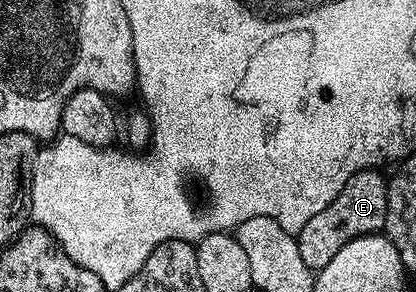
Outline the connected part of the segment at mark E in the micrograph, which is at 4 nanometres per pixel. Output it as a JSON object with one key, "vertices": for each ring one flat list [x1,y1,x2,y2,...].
{"vertices":[[379,168,363,169,355,173,346,187,342,187,334,203,330,203,326,211,318,211,318,215,314,215,314,219,310,219,306,227,302,227,296,242,298,251,302,251,306,267,318,271,326,267,326,263,330,263,330,259,334,259,334,255,338,255,338,251,342,251,342,247,350,243,350,239,371,237,383,230,388,202,388,177,380,173,383,172]]}

